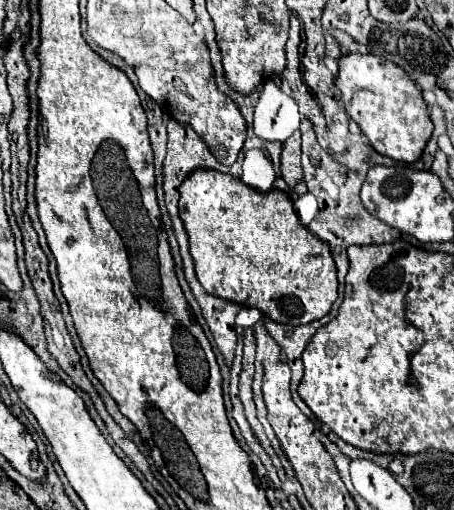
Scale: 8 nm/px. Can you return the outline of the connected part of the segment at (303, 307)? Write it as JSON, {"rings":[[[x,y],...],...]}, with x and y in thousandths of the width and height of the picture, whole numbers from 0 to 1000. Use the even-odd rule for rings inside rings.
{"rings":[[[430,333],[399,365],[394,420],[416,459],[416,486],[430,510],[434,545],[460,576],[531,600],[566,604],[579,620],[641,639],[681,635],[729,608],[729,596],[742,584],[742,529],[725,478],[659,435],[637,380],[619,373],[570,380],[518,345]]]}

